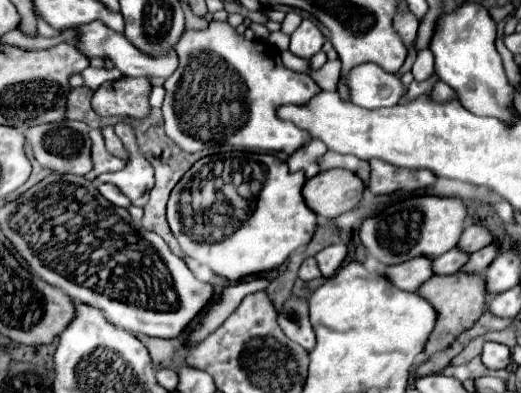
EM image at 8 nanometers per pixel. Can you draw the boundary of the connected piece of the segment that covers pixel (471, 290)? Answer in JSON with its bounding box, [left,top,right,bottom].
[418,272,486,356]

